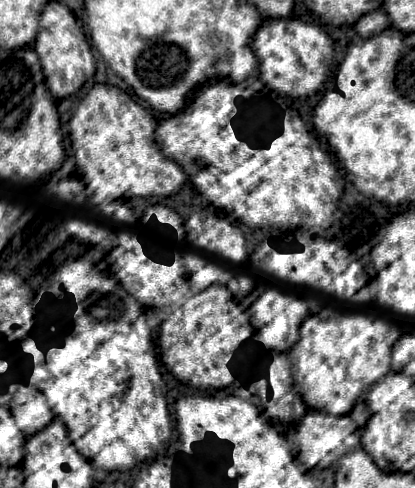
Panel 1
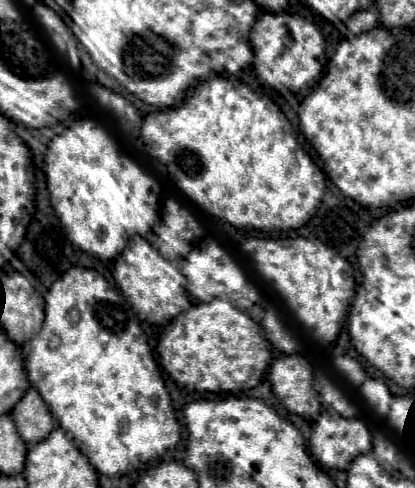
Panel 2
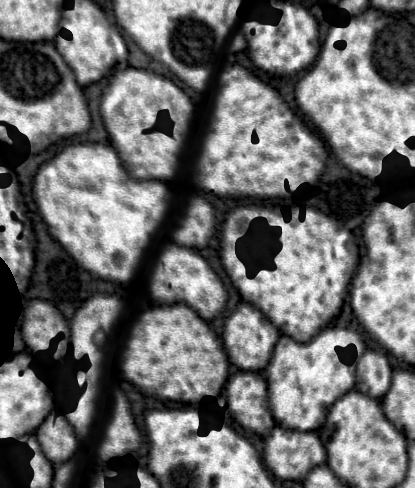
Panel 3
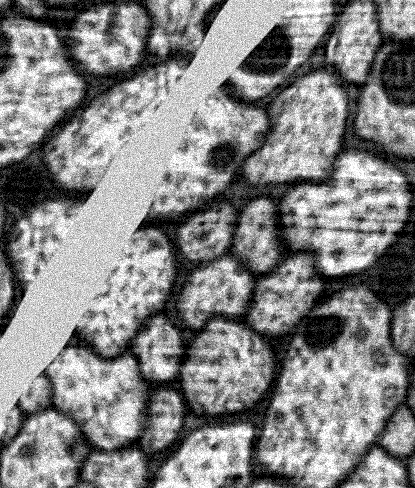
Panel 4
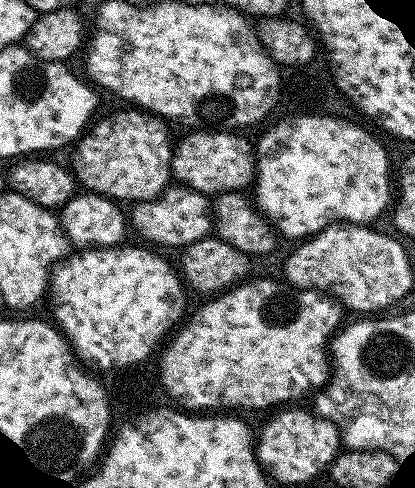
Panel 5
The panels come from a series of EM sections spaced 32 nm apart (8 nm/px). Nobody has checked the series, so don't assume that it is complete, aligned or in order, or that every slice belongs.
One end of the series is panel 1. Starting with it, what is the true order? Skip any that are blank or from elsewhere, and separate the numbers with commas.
1, 4, 2, 3, 5

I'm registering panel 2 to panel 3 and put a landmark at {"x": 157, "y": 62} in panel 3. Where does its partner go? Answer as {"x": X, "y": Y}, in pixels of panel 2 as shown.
{"x": 107, "y": 75}

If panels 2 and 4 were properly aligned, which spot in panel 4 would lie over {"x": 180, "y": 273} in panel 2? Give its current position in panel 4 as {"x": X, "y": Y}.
{"x": 256, "y": 290}

